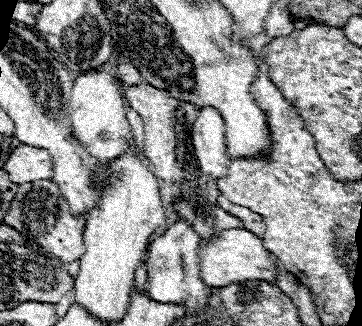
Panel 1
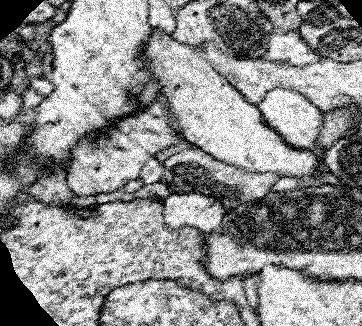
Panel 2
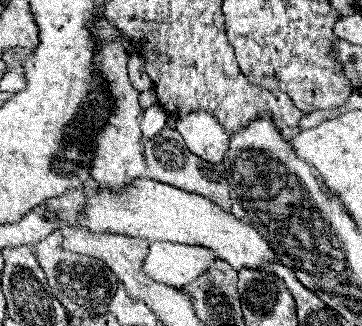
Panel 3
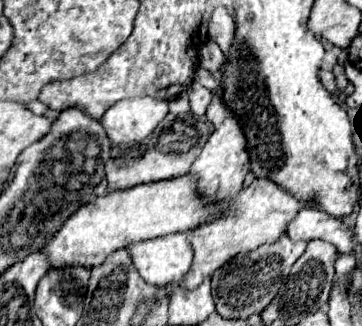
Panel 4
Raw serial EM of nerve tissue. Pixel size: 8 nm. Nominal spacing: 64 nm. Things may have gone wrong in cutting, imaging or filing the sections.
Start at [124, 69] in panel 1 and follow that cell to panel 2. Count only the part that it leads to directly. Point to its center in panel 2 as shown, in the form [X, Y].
[286, 183]

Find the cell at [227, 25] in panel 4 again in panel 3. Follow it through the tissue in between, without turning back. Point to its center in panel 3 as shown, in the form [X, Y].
[119, 161]

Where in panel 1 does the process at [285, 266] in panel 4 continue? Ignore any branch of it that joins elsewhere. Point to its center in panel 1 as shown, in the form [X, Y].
[37, 209]

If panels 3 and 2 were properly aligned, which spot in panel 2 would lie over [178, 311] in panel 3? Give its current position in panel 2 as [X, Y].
[326, 82]

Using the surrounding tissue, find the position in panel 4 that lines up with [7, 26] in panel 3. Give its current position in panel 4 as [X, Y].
[333, 18]

